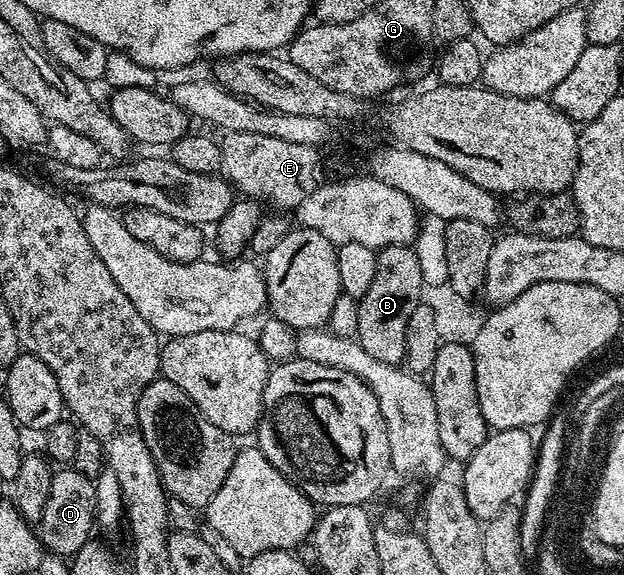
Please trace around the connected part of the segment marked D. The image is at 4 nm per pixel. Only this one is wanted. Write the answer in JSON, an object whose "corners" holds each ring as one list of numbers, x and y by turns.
{"corners":[[63,466,52,475,52,485,49,489,49,498,37,523,37,535,44,549,51,556,73,558,92,539,91,531,96,531,95,522,95,481,92,477,81,474,73,466]]}

